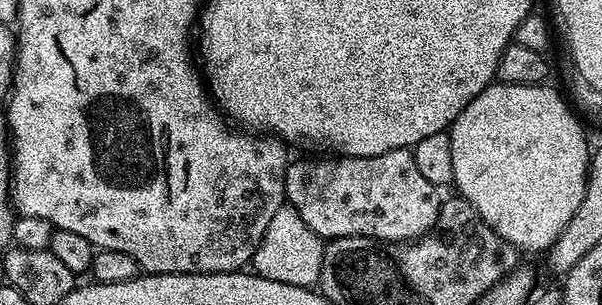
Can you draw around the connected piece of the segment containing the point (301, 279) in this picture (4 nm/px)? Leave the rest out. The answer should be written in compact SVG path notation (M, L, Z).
M284 204L277 212L273 212L273 220L269 220L269 228L265 228L265 236L251 257L250 265L254 273L262 278L277 280L281 284L315 288L319 284L324 245L324 239L307 227L294 208Z

